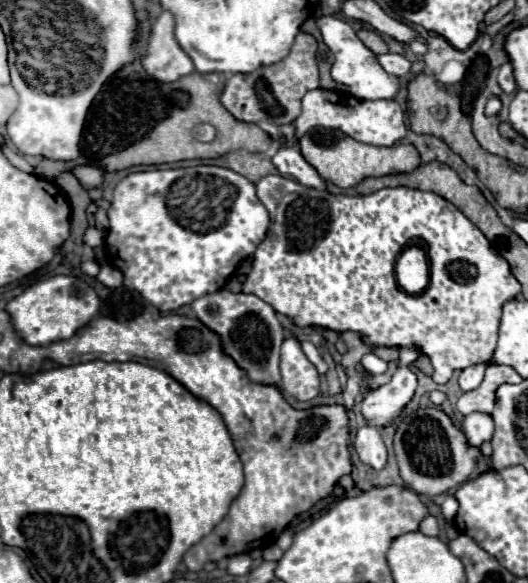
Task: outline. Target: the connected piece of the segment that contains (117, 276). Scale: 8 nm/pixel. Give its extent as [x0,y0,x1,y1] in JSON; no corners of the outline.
[97,264,123,288]

